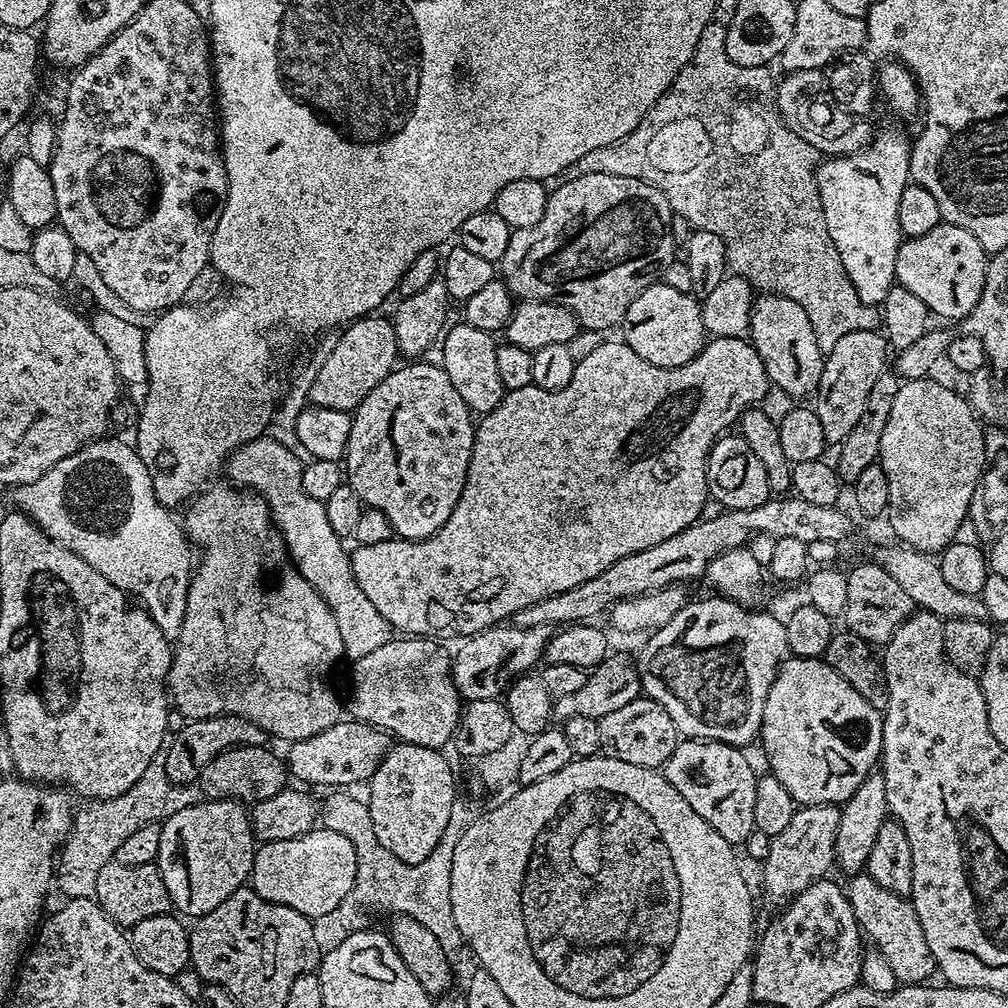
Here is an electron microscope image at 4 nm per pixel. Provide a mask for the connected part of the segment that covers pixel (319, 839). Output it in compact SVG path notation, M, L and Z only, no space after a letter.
M317 826L298 838L261 843L252 859L250 886L262 898L290 906L298 914L328 918L349 893L357 868L354 845L345 834Z

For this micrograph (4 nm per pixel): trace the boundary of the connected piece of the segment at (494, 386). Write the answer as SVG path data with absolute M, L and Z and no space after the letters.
M463 322L454 324L442 336L444 373L450 378L450 382L454 382L454 390L458 390L462 402L466 402L466 406L473 413L483 414L494 410L494 406L502 402L506 391L502 386L502 378L498 375L497 337L486 330L478 330L478 326L470 326Z

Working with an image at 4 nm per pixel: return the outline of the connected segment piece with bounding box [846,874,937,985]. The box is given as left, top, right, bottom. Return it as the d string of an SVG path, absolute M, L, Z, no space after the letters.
M866 874L853 875L849 880L852 881L846 884L848 901L863 935L867 939L869 936L876 949L886 954L886 962L890 962L901 985L923 985L929 979L927 976L937 971L936 959L926 946L926 934L922 930L922 922L918 922L911 899L886 890L886 886L878 886L878 882Z

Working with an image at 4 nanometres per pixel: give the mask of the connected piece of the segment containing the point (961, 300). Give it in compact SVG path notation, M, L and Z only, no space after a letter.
M942 222L930 230L930 234L913 236L901 243L896 262L896 283L918 294L933 317L960 322L971 314L974 306L978 306L987 269L986 253L978 238L958 226Z

